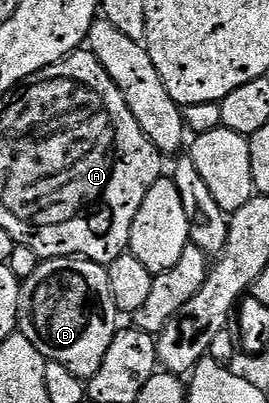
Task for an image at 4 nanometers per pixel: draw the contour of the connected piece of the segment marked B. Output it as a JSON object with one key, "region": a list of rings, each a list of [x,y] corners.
{"region":[[[72,257],[69,259],[45,259],[38,269],[22,284],[19,292],[19,326],[18,330],[43,355],[44,360],[65,365],[69,373],[78,379],[89,381],[101,369],[101,361],[105,361],[105,353],[109,353],[109,345],[121,330],[121,312],[113,301],[113,293],[109,289],[107,268],[102,263],[91,259]]]}

